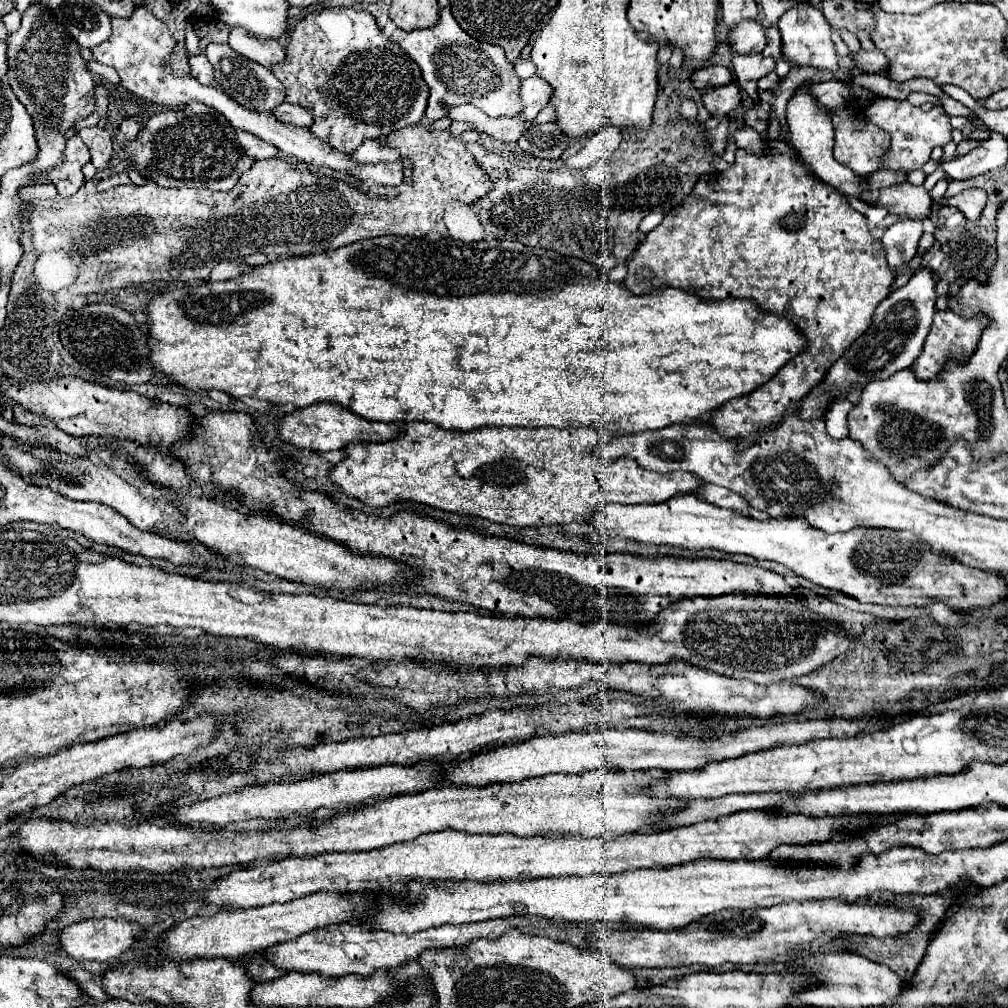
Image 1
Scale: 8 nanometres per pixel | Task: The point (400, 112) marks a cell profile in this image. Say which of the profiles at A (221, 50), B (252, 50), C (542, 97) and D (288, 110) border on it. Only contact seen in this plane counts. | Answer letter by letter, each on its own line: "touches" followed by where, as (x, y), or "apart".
A: touches (280, 83)
B: touches (284, 58)
C: apart
D: touches (303, 107)

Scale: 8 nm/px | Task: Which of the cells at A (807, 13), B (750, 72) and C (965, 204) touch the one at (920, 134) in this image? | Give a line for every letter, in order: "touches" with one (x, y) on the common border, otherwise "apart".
A: touches (870, 102)
B: apart
C: apart

